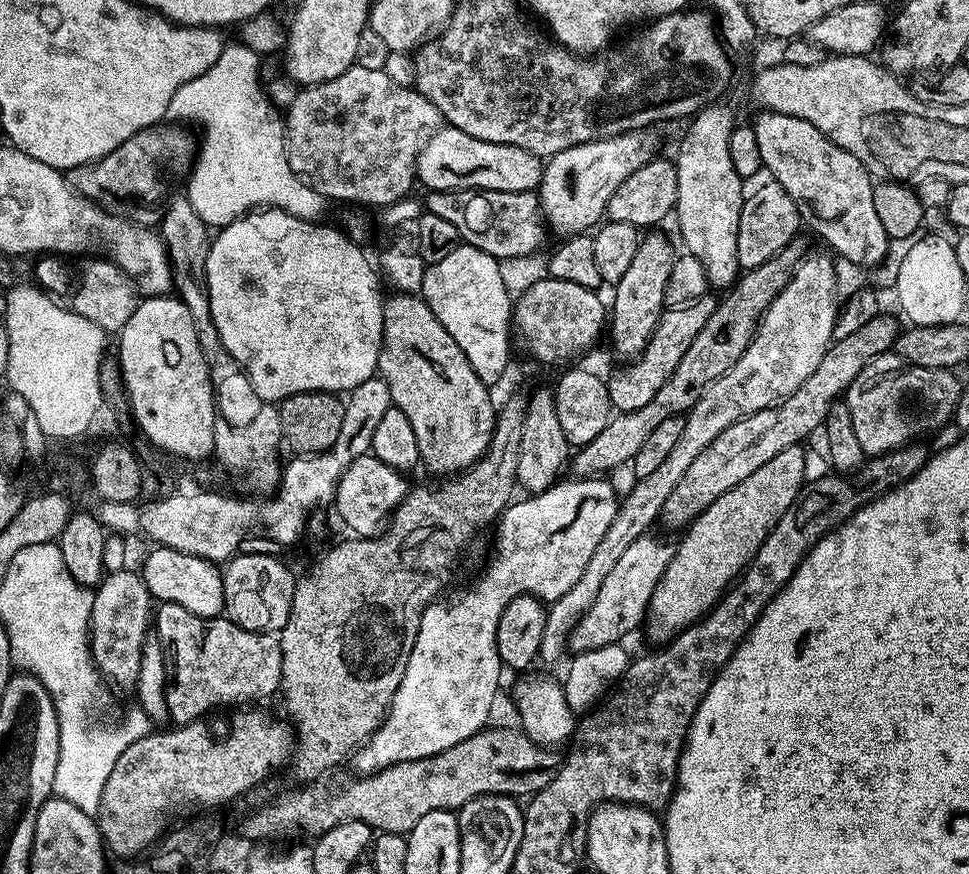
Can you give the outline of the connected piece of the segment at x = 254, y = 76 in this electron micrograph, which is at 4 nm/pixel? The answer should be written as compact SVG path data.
M225 46L216 64L200 76L187 80L170 98L167 115L173 116L173 121L189 120L192 124L204 128L204 141L199 141L198 151L195 153L196 165L188 176L186 195L190 206L198 218L210 228L221 228L243 216L245 212L253 211L257 207L271 206L280 208L284 212L294 214L303 220L319 221L324 212L326 197L305 182L290 166L286 147L286 120L274 105L268 101L264 88L260 85L261 57L255 50L247 46L232 48Z

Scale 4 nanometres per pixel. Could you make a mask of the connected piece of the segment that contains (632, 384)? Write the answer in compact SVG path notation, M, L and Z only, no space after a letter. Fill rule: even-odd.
M708 299L693 300L687 306L676 306L665 311L659 324L652 331L652 337L648 339L644 351L629 363L632 365L614 373L610 378L607 377L608 403L617 413L638 410L646 406L659 388L672 377L682 354L686 354L690 342L694 342L694 338L700 333L702 326L706 326L710 314L716 309L717 301Z

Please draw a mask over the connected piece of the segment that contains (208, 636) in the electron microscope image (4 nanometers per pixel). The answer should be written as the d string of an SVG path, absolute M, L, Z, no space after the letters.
M161 603L154 612L154 634L166 653L168 664L168 685L166 704L169 717L178 724L185 724L203 717L208 708L219 704L240 704L243 700L256 700L274 692L278 674L282 670L280 641L271 632L251 632L227 618L208 618L190 614L177 604Z

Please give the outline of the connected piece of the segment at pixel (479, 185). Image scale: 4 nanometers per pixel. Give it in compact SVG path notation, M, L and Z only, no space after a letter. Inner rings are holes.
M440 126L420 145L420 152L416 155L416 180L424 183L425 189L434 192L458 188L475 188L485 192L536 192L544 165L545 161L530 150L488 142L457 128Z

